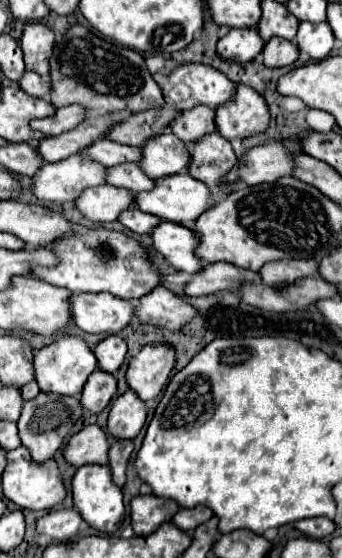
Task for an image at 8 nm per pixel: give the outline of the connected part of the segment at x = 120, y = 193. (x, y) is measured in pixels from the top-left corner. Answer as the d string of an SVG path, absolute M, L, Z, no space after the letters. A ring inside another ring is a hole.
M101 185L87 189L79 201L75 201L77 209L93 223L117 221L123 211L127 211L135 203L135 195L129 189Z

